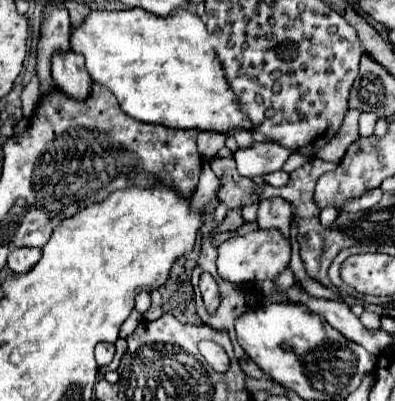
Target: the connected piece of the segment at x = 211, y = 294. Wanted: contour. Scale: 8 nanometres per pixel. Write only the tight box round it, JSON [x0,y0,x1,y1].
[199,273,219,311]

